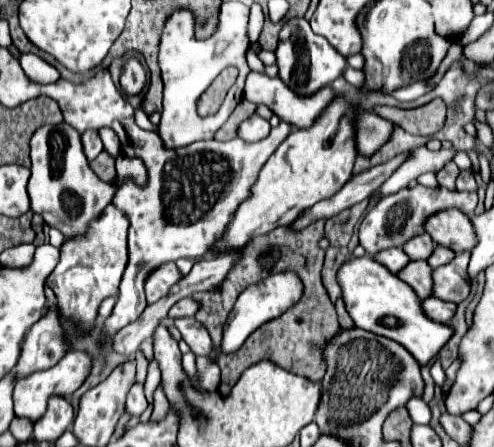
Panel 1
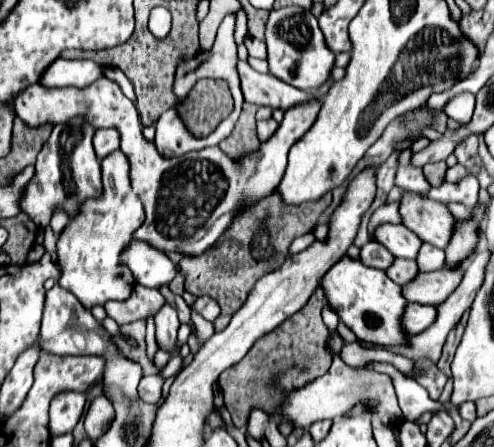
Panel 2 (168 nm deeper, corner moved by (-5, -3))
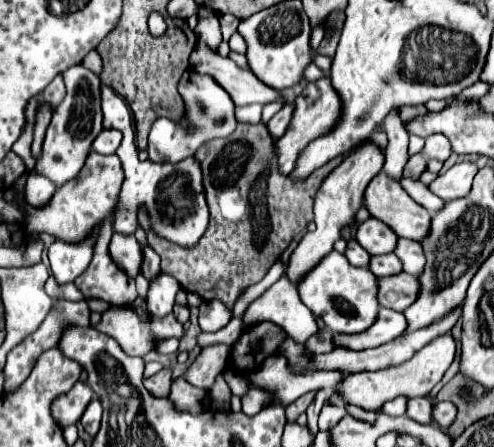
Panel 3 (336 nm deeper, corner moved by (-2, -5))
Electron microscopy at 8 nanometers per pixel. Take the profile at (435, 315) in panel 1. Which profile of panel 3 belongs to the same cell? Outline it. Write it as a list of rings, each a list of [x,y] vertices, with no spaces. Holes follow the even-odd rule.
[[[380,307],[378,319],[374,321],[372,327],[368,327],[366,331],[358,333],[358,335],[332,333],[332,343],[334,343],[334,347],[362,351],[362,349],[370,349],[370,347],[378,347],[378,345],[394,341],[396,337],[400,337],[404,333],[404,329],[406,329],[406,319],[402,313]]]

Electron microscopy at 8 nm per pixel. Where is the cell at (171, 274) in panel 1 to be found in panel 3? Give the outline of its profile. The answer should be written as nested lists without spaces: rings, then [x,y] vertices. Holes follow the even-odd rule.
[[[114,231],[108,251],[110,251],[112,261],[122,271],[126,271],[130,277],[138,275],[140,261],[142,261],[142,249],[140,249],[140,243],[134,239],[134,235],[122,235]]]

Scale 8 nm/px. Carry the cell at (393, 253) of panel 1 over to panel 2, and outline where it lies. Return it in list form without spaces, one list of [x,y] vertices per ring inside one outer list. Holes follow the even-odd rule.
[[[369,241],[367,245],[361,247],[361,261],[367,267],[375,267],[375,269],[389,269],[389,265],[395,261],[395,257],[377,241]]]

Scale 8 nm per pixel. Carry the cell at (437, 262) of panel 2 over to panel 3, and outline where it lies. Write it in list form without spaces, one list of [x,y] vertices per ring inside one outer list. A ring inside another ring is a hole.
[[[400,237],[398,243],[396,243],[396,249],[394,249],[394,255],[398,255],[398,259],[402,261],[402,271],[406,271],[410,275],[420,275],[422,273],[422,267],[426,263],[426,259],[424,259],[422,247],[416,241]]]

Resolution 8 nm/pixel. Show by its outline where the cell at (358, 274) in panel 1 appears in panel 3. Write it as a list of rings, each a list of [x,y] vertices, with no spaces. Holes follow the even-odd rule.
[[[330,251],[314,269],[310,269],[300,283],[296,285],[300,301],[324,321],[326,327],[330,327],[334,333],[360,333],[366,331],[378,313],[378,285],[376,277],[370,269],[352,267],[348,259],[338,253]]]

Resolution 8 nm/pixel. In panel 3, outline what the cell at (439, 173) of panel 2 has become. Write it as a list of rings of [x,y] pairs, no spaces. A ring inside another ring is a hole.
[[[416,153],[416,155],[410,155],[406,165],[404,165],[404,177],[412,177],[412,179],[418,179],[420,173],[426,169],[426,157],[422,153]]]

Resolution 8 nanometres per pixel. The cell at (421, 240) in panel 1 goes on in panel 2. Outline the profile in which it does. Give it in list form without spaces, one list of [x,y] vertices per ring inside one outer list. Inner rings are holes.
[[[381,225],[375,231],[375,241],[385,245],[395,257],[403,259],[417,259],[417,253],[423,245],[419,237],[405,225]]]

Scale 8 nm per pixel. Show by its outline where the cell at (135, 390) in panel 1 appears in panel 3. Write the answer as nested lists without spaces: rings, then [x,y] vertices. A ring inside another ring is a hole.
[[[162,369],[162,371],[158,371],[156,375],[144,379],[144,387],[146,387],[154,397],[168,397],[170,385],[172,385],[172,371],[170,371],[170,369]]]

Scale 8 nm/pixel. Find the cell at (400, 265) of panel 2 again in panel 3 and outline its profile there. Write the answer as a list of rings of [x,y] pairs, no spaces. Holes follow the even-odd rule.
[[[384,253],[384,255],[374,255],[370,257],[368,269],[376,275],[376,277],[386,277],[386,275],[396,275],[402,271],[402,263],[398,261],[398,257],[394,253]]]

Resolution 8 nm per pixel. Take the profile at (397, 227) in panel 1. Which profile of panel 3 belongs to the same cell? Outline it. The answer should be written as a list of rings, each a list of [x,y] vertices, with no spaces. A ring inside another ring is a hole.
[[[468,161],[458,163],[458,165],[450,167],[444,175],[438,175],[432,181],[430,191],[434,191],[434,195],[440,195],[440,199],[444,199],[444,201],[460,199],[470,193],[472,179],[476,173],[478,173],[478,167],[474,163],[468,163]]]

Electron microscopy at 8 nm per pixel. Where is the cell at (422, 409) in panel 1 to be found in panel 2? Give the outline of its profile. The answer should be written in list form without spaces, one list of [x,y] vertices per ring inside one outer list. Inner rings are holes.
[[[385,363],[385,375],[391,377],[393,387],[397,391],[399,407],[403,411],[403,419],[419,419],[427,411],[437,409],[437,401],[429,397],[429,393],[411,377],[405,377],[399,369]]]

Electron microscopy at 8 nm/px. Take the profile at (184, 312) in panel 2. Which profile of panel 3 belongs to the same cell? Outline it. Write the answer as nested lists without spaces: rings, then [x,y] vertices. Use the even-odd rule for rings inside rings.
[[[144,245],[142,253],[144,253],[144,257],[142,257],[142,273],[144,273],[144,277],[148,281],[152,281],[160,271],[160,257],[150,245]]]

